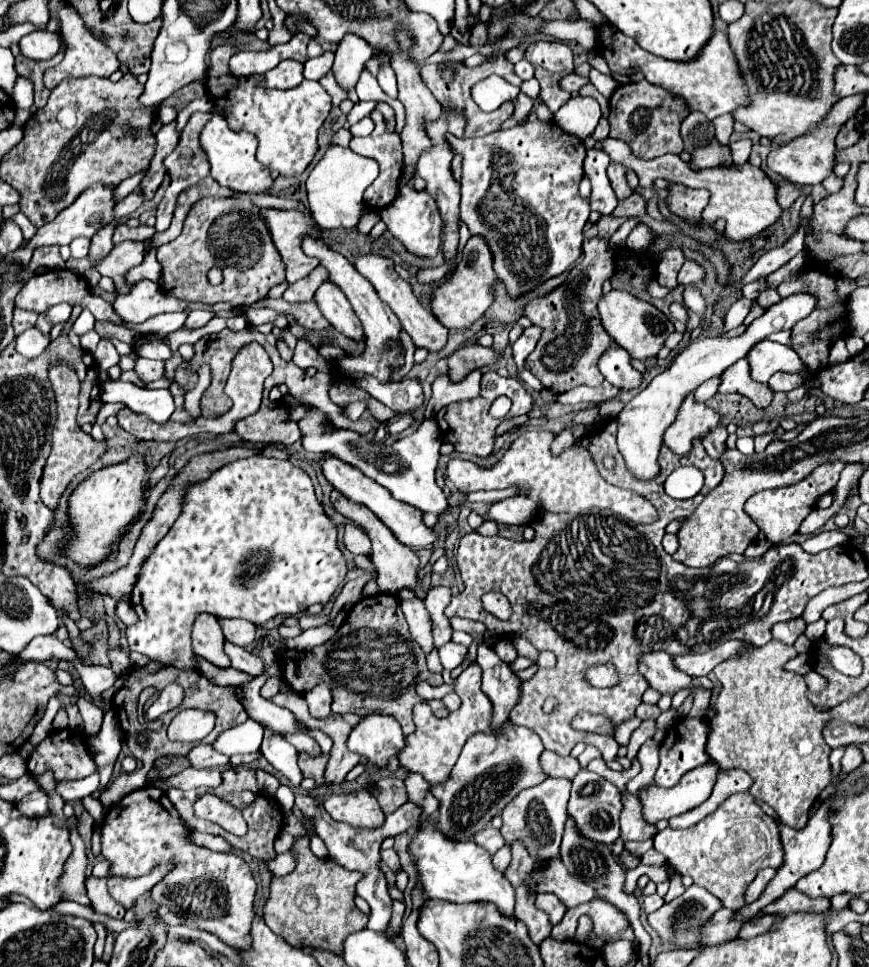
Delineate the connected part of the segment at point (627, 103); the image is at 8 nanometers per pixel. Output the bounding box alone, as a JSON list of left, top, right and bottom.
[609,80,689,160]

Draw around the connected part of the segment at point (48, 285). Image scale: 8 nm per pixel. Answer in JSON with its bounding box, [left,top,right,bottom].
[15,270,127,326]

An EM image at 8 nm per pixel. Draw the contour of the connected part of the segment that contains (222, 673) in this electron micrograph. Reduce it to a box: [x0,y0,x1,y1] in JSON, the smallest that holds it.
[195,656,253,686]

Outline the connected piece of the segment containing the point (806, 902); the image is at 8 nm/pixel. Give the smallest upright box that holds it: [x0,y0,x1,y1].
[759,888,829,916]

